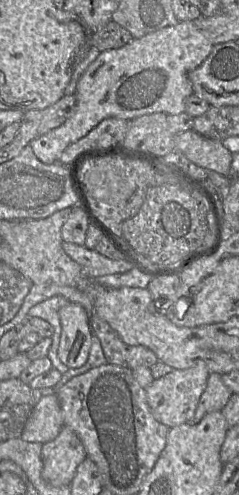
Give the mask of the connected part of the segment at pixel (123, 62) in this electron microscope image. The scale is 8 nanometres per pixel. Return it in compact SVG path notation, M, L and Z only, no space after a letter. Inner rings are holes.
M183 21L140 38L133 38L129 43L118 49L101 52L77 82L74 93L76 105L68 119L59 127L29 143L35 156L44 164L58 162L66 147L84 137L106 118L132 120L153 113L164 113L166 115L183 113L185 100L193 94L188 75L203 63L211 53L213 46L209 38L198 29L195 22Z

